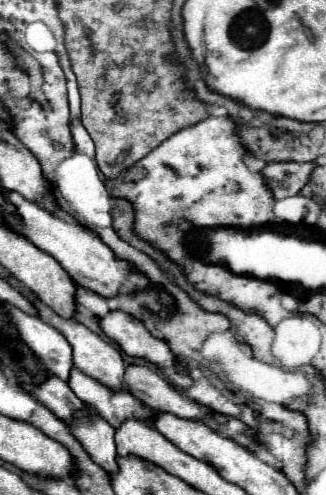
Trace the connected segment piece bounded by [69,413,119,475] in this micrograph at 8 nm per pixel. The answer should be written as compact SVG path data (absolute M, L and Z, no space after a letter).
M77 413L69 429L83 443L83 447L97 465L101 465L113 475L119 471L115 429L107 421L103 421L103 417L89 417L87 413Z

